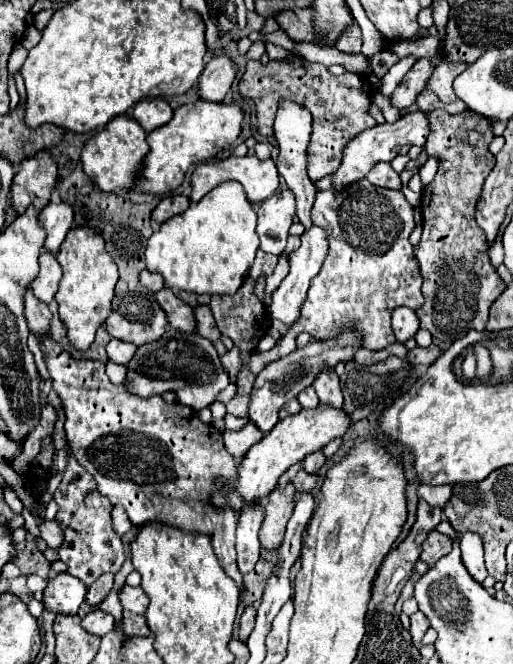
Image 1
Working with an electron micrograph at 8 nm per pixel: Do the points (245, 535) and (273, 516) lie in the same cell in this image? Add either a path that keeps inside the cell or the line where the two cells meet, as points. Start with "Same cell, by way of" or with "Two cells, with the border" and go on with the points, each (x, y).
Two cells, with the border (261, 549), (259, 532), (262, 521), (264, 520), (264, 504)

